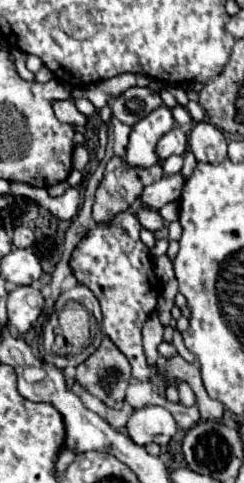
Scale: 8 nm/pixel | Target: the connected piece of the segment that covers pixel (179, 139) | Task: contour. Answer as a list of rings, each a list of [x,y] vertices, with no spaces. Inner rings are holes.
[[[174,127],[158,141],[156,155],[158,159],[168,159],[170,155],[184,155],[186,147],[188,147],[188,137],[178,127]]]

